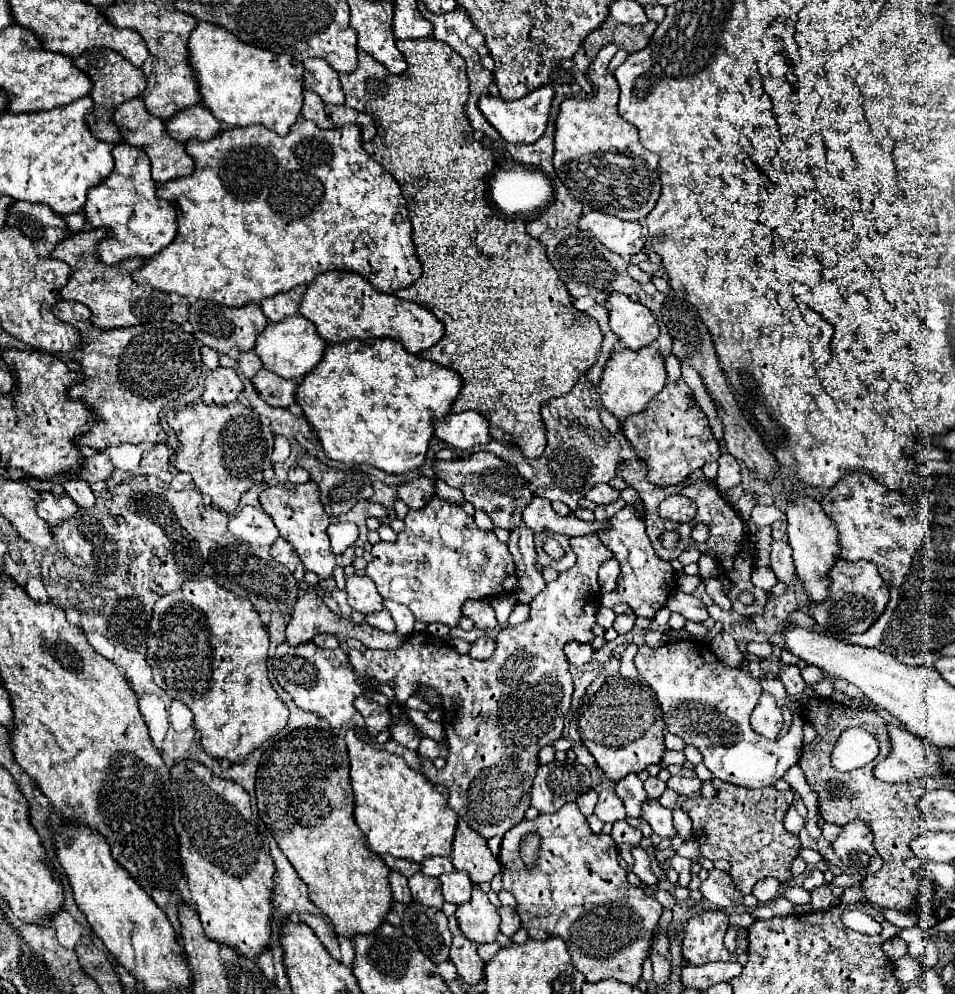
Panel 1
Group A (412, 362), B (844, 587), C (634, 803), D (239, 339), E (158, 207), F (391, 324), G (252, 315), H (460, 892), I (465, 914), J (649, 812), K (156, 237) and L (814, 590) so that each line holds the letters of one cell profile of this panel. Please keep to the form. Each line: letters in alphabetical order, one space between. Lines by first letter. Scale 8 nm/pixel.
A
B
C
D G
E K
F
H
I
J
L

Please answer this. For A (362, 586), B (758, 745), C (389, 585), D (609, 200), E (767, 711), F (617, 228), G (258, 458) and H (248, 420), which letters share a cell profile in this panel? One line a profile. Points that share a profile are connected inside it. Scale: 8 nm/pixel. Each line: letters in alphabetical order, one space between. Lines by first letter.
A
B
C
D
E
F
G H

